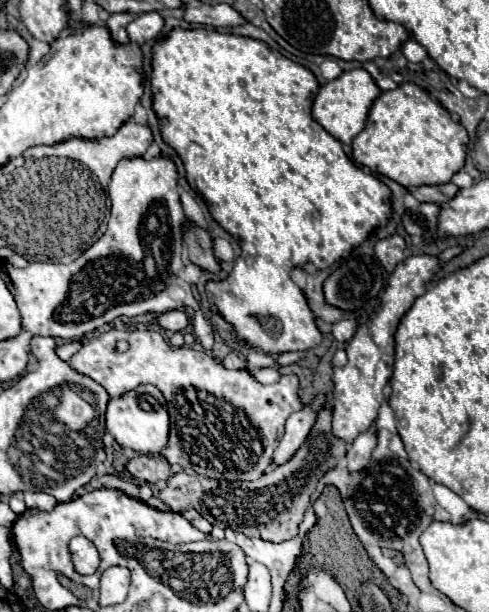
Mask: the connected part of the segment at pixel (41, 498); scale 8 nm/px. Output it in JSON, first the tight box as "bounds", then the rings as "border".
{"bounds":[23,491,57,511],"border":[[[25,491],[23,499],[25,499],[27,507],[41,507],[45,511],[51,511],[57,505],[57,499],[43,491]]]}

